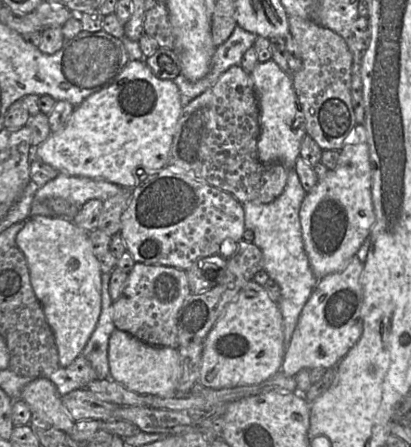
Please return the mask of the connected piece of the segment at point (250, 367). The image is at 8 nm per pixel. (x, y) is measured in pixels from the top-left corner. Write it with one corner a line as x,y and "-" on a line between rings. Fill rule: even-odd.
250,280
227,304
203,342
198,382
207,388
222,389
243,385
256,385
281,371
285,355
283,317
278,304
274,303
266,289

